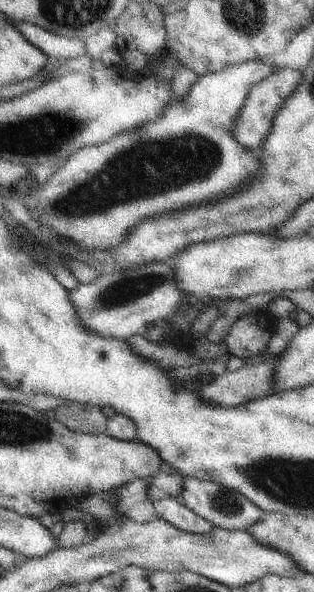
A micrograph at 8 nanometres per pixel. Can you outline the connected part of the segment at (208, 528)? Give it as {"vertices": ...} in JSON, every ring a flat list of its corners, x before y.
{"vertices":[[165,498,153,501,155,515,163,521,174,525,177,529,189,533,211,533,214,525,206,519,199,517,189,507,184,506,181,501,173,498]]}

